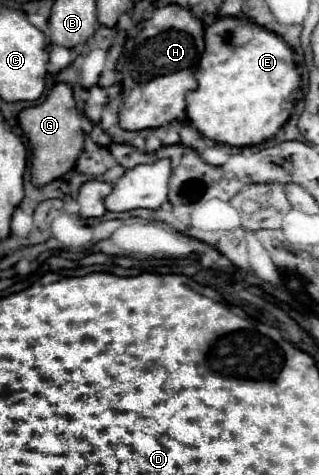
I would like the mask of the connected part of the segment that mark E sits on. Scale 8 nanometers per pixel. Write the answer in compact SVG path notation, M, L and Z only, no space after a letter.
M219 17L205 29L205 51L195 77L199 87L187 95L189 121L207 139L233 147L259 145L273 137L289 119L301 83L293 49L273 31L243 17Z

